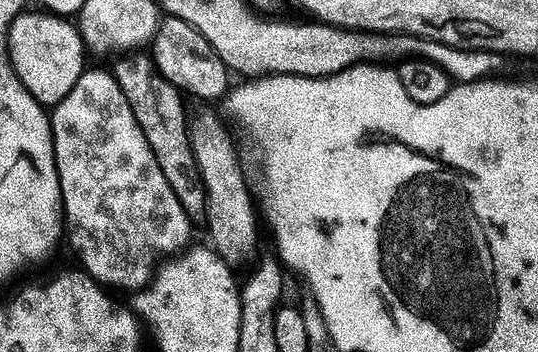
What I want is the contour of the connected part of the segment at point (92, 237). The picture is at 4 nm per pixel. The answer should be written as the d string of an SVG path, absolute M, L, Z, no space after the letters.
M91 70L84 71L81 80L78 81L77 87L73 88L73 91L62 101L61 105L54 107L51 114L52 130L54 132L54 152L55 159L58 166L58 178L62 188L62 200L63 200L63 213L65 230L67 233L67 242L71 244L72 248L77 252L83 266L82 269L90 275L95 282L99 285L114 290L129 290L131 294L138 293L141 290L148 289L151 285L151 281L154 278L155 272L158 269L160 261L166 258L171 258L181 254L188 249L193 230L195 230L193 223L191 222L187 213L184 212L181 202L175 196L171 185L168 180L165 179L163 171L141 130L127 102L127 98L123 94L118 82L114 78L114 75L110 71L103 70Z

